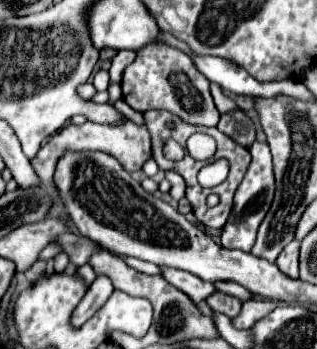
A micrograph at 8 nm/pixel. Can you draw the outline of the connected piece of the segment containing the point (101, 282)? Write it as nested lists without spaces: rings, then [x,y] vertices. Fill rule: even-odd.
[[[98,276],[90,286],[90,290],[86,292],[86,296],[82,298],[82,302],[72,312],[70,318],[72,328],[80,328],[96,310],[102,308],[102,304],[108,300],[110,294],[112,294],[112,282],[106,276]]]

